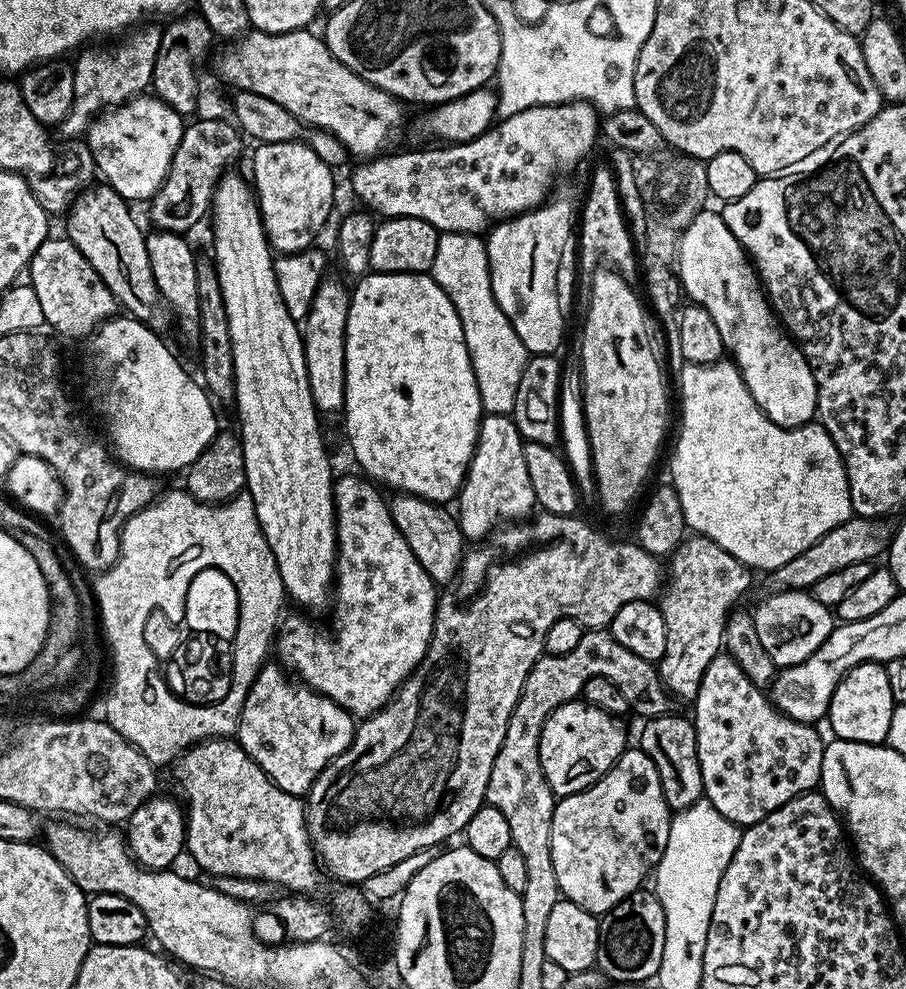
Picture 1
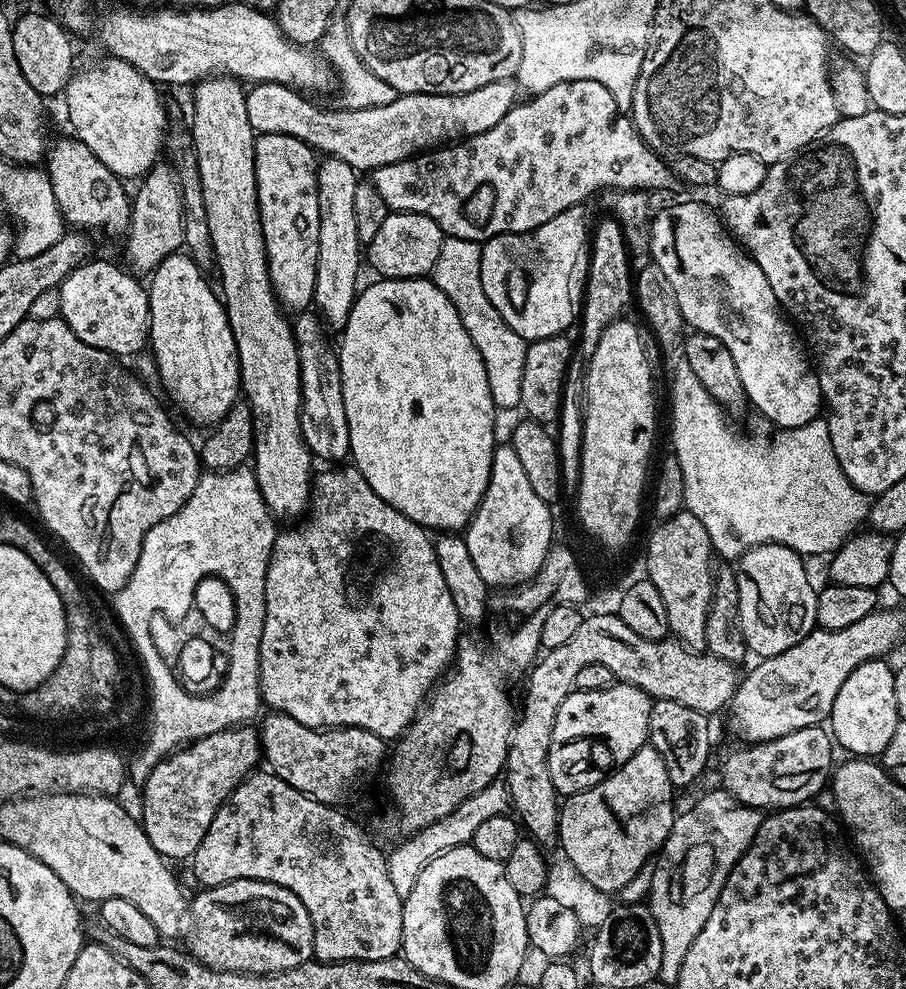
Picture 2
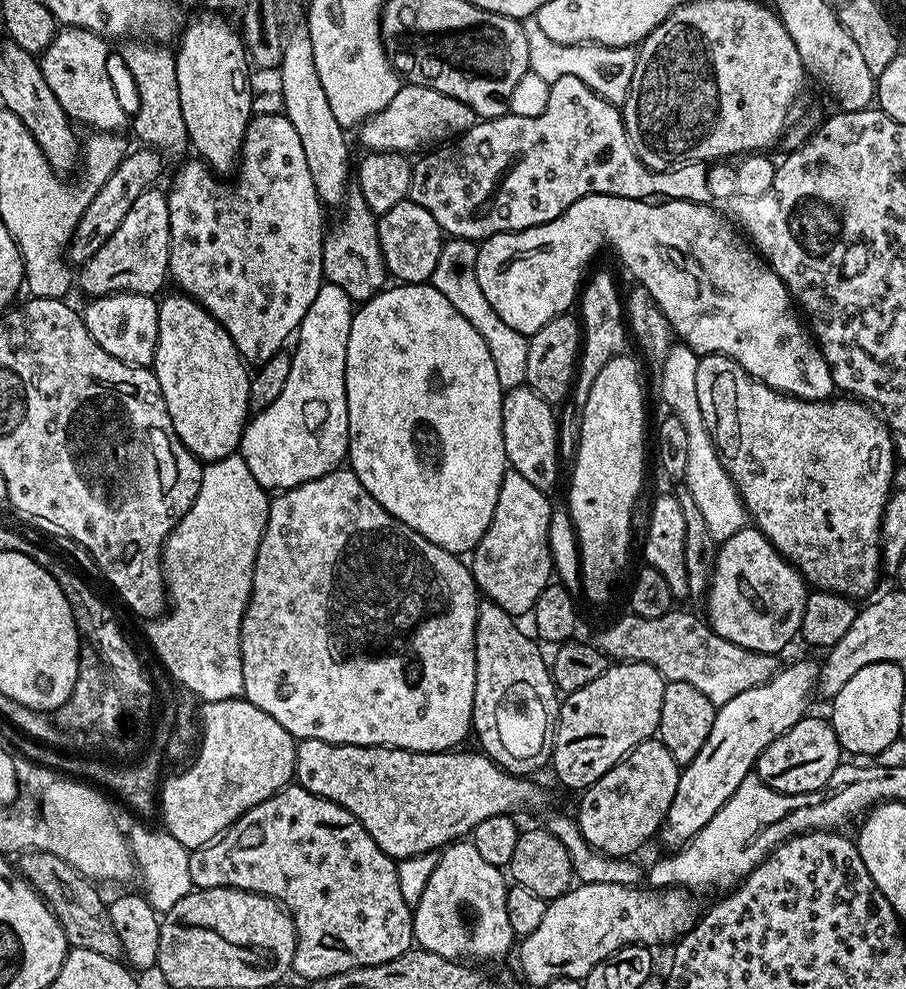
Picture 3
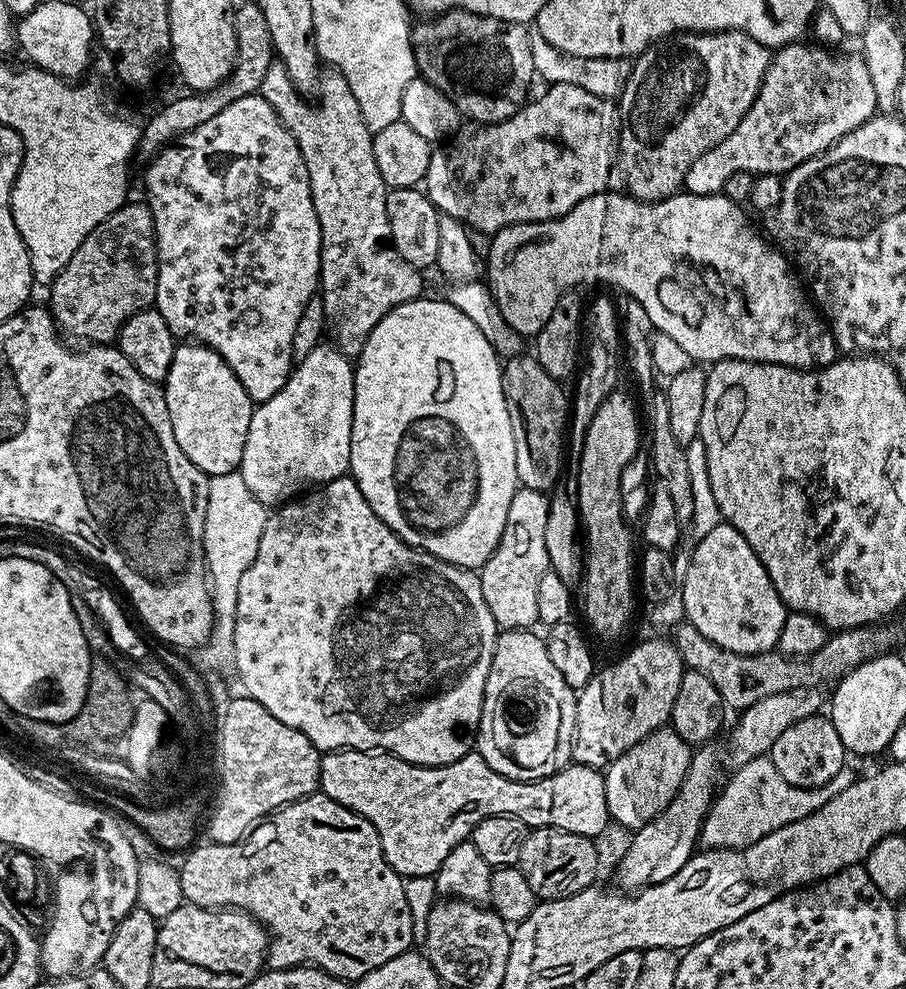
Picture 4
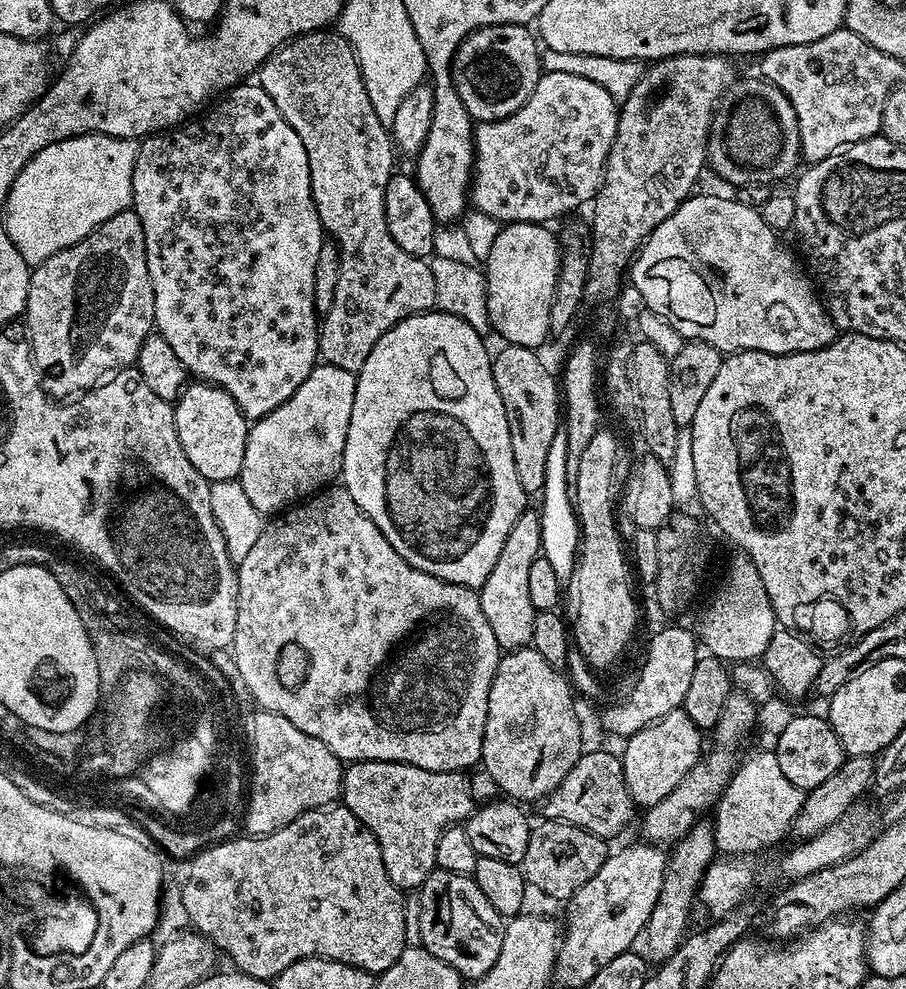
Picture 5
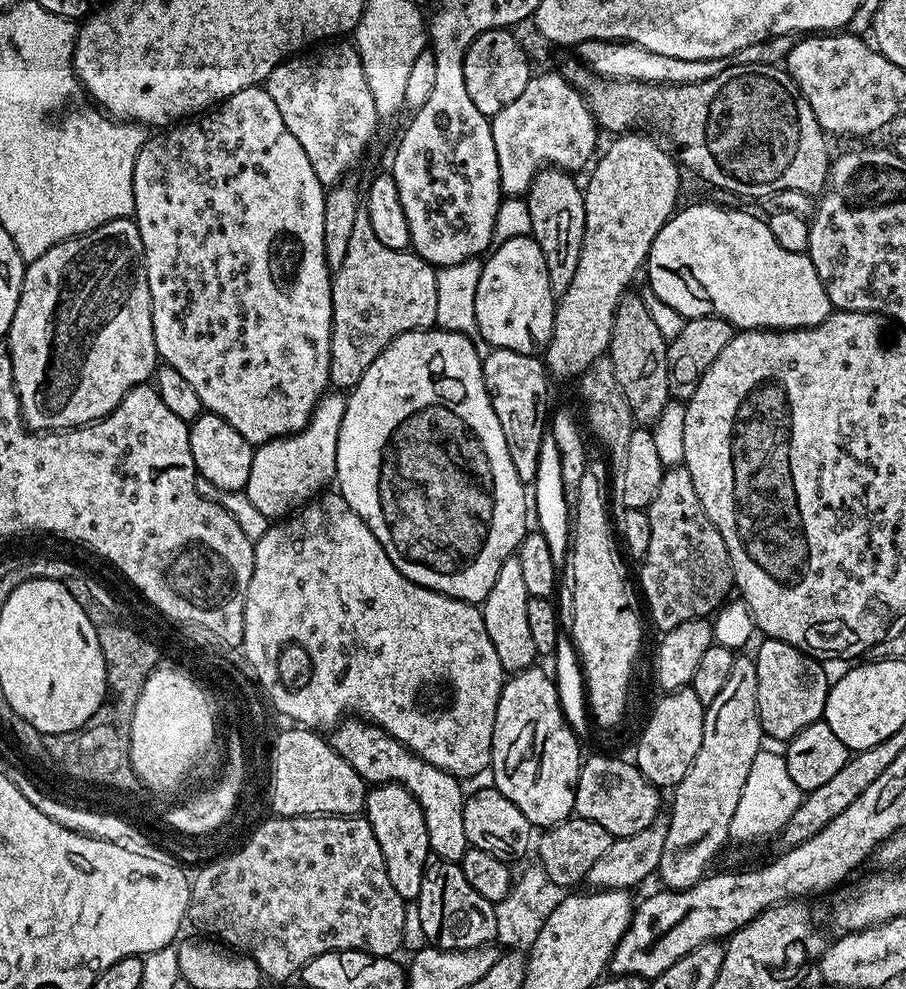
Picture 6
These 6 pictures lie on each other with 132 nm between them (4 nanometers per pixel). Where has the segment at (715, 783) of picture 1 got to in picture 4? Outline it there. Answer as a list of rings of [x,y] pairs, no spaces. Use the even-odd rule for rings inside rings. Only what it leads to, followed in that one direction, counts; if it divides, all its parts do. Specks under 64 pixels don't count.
[[[817,714],[802,718],[802,722],[794,722],[794,726],[790,726],[790,730],[784,731],[778,742],[774,742],[770,755],[778,774],[782,774],[786,782],[799,788],[821,788],[845,767],[846,749],[831,719],[827,715]]]

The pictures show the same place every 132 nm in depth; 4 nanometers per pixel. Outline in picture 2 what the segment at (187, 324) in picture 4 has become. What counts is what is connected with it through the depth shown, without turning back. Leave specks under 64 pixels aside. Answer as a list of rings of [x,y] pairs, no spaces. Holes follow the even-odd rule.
[[[266,133],[256,138],[256,185],[258,186],[258,202],[260,203],[260,225],[264,231],[264,249],[268,255],[268,277],[272,280],[272,291],[276,293],[277,301],[285,309],[307,309],[313,303],[316,294],[316,267],[318,266],[318,222],[320,221],[320,207],[318,206],[318,186],[316,185],[316,166],[318,160],[312,148],[296,137],[282,133]]]

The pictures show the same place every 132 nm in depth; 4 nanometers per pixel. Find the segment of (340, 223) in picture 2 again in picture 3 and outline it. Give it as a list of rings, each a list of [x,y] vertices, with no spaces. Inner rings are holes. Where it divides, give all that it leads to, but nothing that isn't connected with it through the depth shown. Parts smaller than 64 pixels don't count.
[[[300,22],[287,29],[282,50],[282,62],[278,69],[283,102],[283,115],[287,116],[290,126],[298,130],[298,139],[306,153],[306,166],[310,166],[310,178],[314,178],[314,190],[321,205],[343,205],[349,191],[350,168],[348,172],[348,140],[346,129],[334,118],[326,90],[322,90],[322,78],[318,78],[318,66],[314,64],[314,46],[310,46],[307,23]]]

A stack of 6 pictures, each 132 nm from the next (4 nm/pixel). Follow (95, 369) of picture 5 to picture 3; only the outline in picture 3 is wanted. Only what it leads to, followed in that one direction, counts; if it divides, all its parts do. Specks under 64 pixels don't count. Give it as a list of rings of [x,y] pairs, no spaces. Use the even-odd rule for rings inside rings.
[[[159,187],[147,188],[130,206],[122,226],[106,238],[106,246],[96,254],[78,272],[78,288],[88,298],[113,296],[115,292],[133,292],[143,296],[159,293],[164,280],[169,279],[168,259],[170,258],[170,210],[168,198]]]

